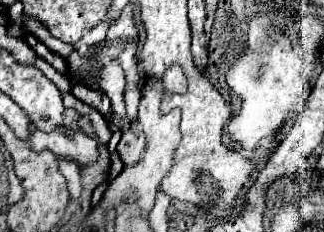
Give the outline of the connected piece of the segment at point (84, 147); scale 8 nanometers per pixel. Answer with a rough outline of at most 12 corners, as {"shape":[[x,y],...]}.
{"shape":[[31,127],[29,145],[77,163],[97,159],[97,139],[75,129],[43,133]]}

